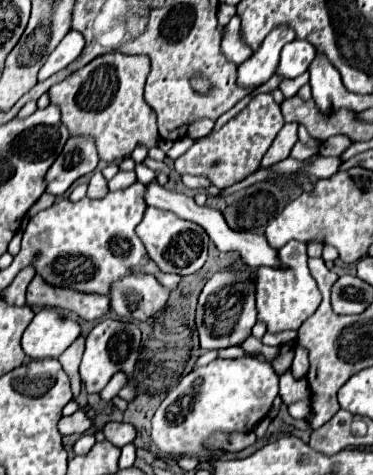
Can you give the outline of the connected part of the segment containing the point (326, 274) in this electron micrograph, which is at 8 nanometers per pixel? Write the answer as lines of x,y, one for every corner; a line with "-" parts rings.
309,258
308,267
315,279
318,289
322,294
322,303
330,303
332,285
338,279
337,274
333,274
325,265
324,260
320,258

